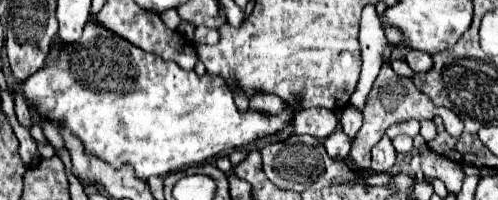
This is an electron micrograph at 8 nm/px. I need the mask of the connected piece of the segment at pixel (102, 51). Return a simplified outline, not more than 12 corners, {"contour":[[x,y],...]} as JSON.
{"contour":[[88,22],[22,84],[40,116],[138,178],[280,134]]}

